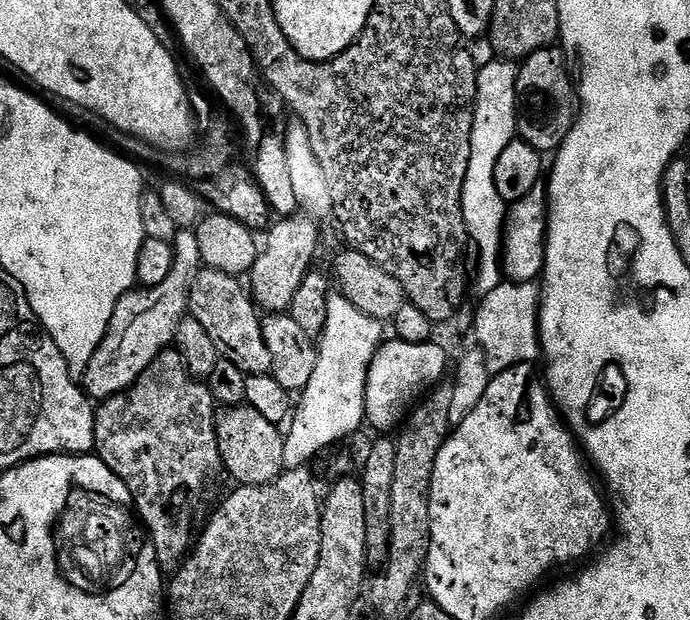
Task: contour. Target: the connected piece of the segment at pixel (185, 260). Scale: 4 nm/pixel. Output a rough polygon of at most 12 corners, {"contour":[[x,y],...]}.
{"contour":[[193,229],[156,287],[127,292],[82,377],[93,401],[127,392],[173,343],[202,268]]}

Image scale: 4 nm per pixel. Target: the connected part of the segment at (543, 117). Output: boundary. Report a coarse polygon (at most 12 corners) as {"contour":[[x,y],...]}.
{"contour":[[559,46],[525,56],[516,74],[516,134],[555,153],[578,97]]}

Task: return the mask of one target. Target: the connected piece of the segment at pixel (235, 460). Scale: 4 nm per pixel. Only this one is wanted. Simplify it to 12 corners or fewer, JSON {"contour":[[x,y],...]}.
{"contour":[[247,406],[224,408],[216,437],[237,485],[285,471],[285,433]]}

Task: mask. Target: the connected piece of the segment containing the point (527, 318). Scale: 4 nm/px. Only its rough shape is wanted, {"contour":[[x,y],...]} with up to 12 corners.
{"contour":[[501,282],[483,295],[474,322],[490,374],[540,354],[540,293]]}

